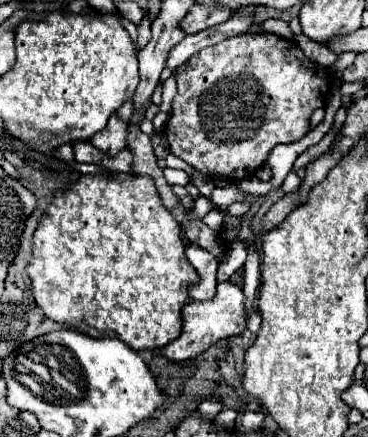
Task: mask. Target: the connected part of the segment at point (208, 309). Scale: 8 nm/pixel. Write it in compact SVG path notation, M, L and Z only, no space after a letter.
M226 281L220 283L216 289L214 299L210 301L188 301L182 307L182 331L180 337L172 343L158 349L158 353L170 361L188 361L202 351L206 351L210 345L214 345L220 339L228 339L232 335L240 335L246 329L246 313L244 313L244 293L242 287Z

